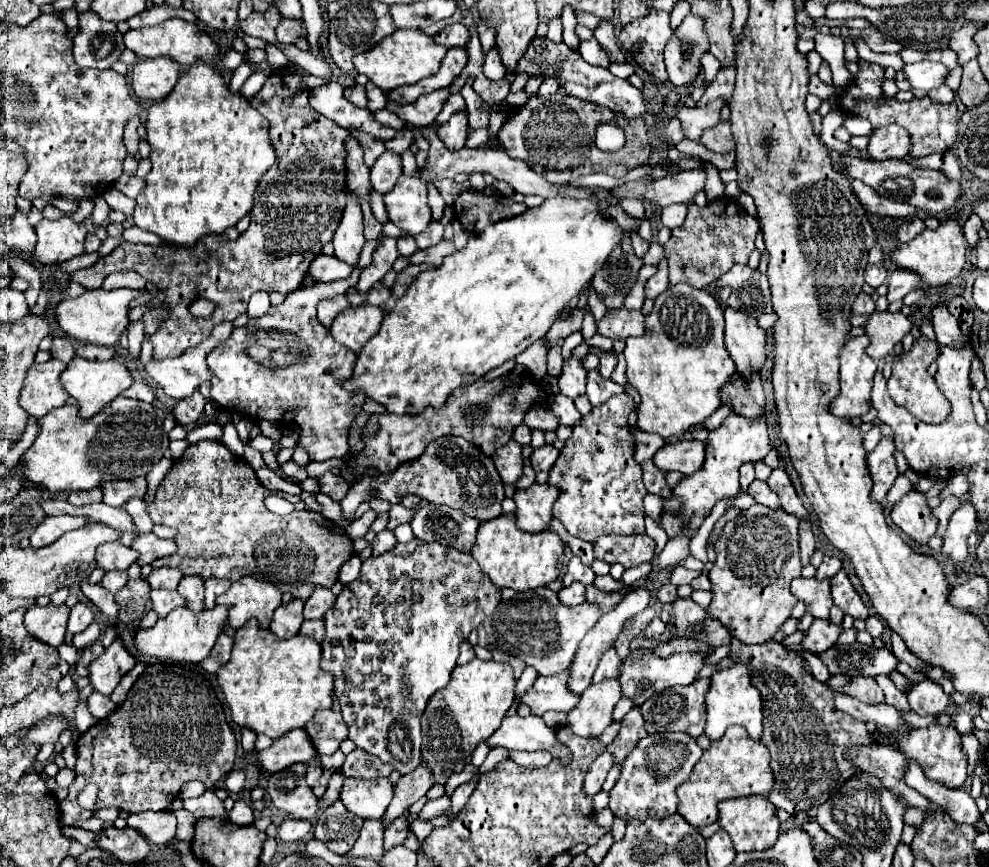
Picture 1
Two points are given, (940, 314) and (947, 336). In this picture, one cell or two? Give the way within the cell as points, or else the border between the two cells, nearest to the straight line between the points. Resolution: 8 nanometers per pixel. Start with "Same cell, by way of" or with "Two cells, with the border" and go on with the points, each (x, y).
Same cell, by way of (940, 328)

